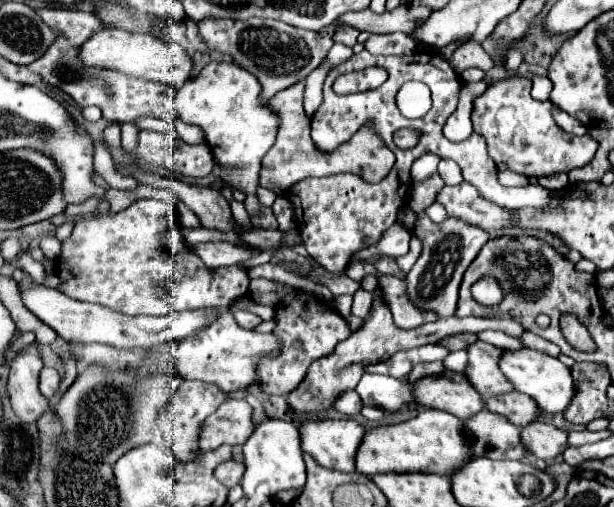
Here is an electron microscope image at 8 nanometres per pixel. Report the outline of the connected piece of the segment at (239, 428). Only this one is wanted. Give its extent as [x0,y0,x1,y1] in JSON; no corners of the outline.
[198,399,252,451]

